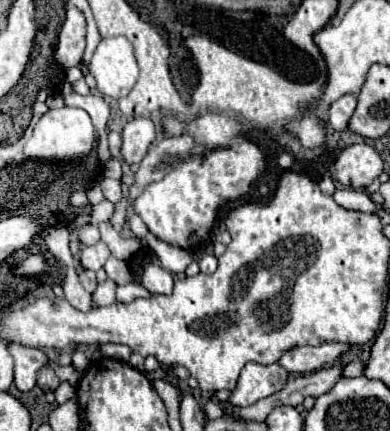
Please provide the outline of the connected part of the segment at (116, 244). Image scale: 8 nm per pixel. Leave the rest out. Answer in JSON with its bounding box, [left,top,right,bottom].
[100,224,142,260]

